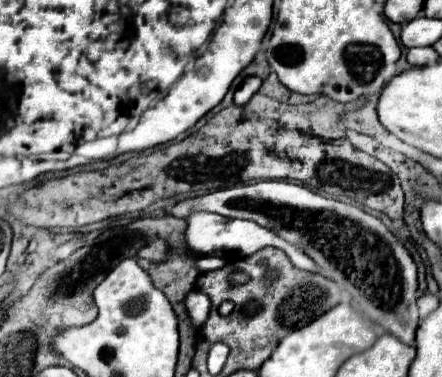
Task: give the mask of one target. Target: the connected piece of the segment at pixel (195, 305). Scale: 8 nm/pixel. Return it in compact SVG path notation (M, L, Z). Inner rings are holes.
M192 290L192 292L188 294L186 308L188 308L188 312L192 314L192 324L194 324L194 328L198 328L198 324L204 324L204 318L208 318L210 300L208 300L202 292Z

